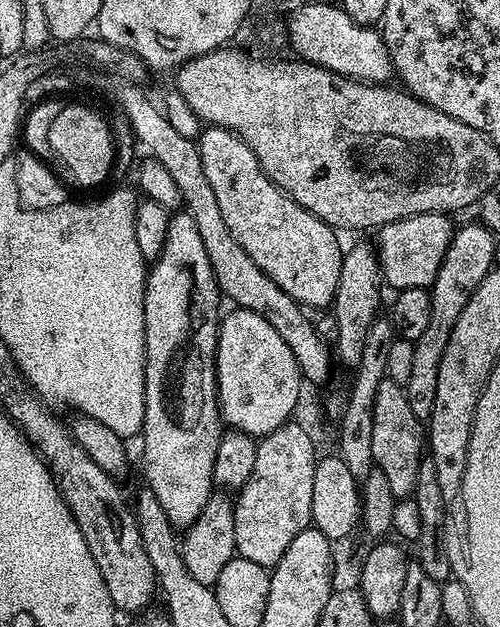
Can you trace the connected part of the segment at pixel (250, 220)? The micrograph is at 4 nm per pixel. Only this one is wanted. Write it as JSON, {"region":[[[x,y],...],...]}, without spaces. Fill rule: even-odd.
{"region":[[[215,126],[205,127],[198,137],[198,143],[200,146],[200,157],[202,158],[202,170],[206,170],[206,178],[210,178],[210,186],[214,189],[214,195],[218,198],[218,206],[222,209],[222,219],[226,221],[226,230],[230,230],[230,234],[240,243],[242,250],[246,250],[246,254],[250,254],[250,258],[254,258],[254,262],[258,267],[260,267],[274,283],[278,286],[282,286],[282,290],[286,294],[290,294],[290,298],[294,298],[297,304],[308,310],[313,310],[312,308],[316,308],[315,310],[327,309],[336,299],[340,267],[344,261],[342,247],[340,248],[340,240],[336,237],[339,236],[337,229],[326,222],[322,222],[317,216],[310,214],[302,206],[298,206],[298,202],[291,200],[290,197],[262,170],[258,158],[254,154],[254,150],[250,150],[250,146],[246,146],[246,142],[242,142],[242,138],[240,136],[235,136],[229,128],[218,128]]]}

